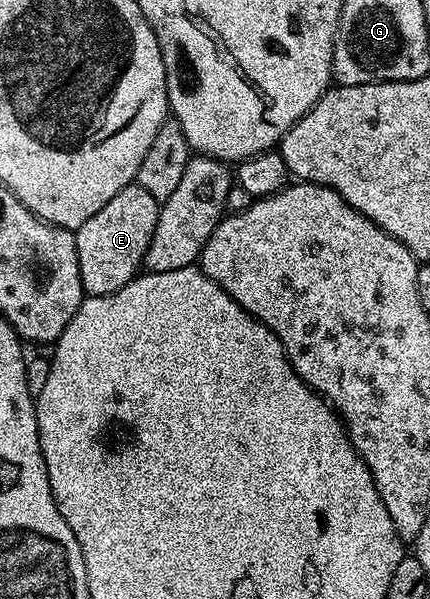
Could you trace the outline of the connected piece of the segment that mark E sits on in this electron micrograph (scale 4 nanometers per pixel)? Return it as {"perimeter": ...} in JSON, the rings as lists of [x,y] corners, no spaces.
{"perimeter":[[[133,182],[113,194],[89,222],[74,229],[77,266],[81,266],[81,286],[87,296],[113,294],[140,275],[153,230],[157,230],[159,205],[160,201],[155,200],[149,190]]]}

